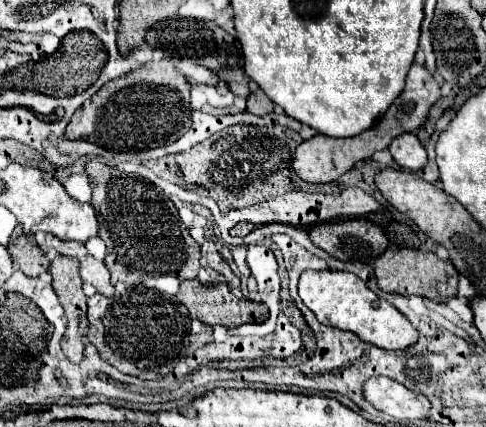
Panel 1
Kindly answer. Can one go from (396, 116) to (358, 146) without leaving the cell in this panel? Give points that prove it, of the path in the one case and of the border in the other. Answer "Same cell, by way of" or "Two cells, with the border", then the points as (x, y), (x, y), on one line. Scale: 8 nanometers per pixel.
Same cell, by way of (376, 131)

